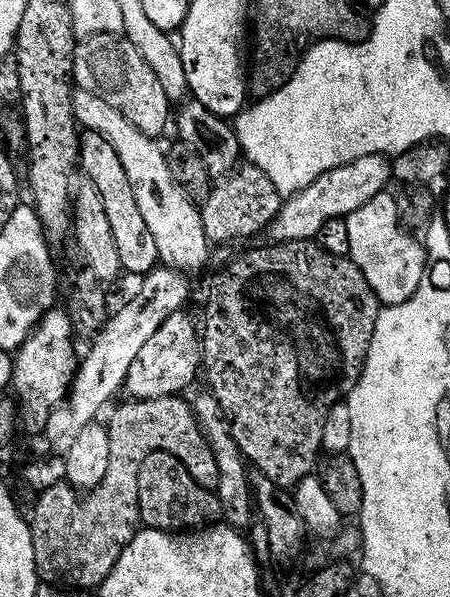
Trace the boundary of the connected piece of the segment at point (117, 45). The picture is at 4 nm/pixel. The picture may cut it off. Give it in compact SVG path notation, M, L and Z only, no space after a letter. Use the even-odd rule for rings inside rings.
M90 36L76 46L73 55L73 80L87 93L92 93L120 113L123 113L136 129L157 139L169 121L172 102L165 96L158 76L135 52L131 40L122 36Z

